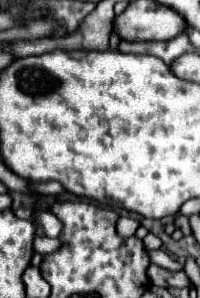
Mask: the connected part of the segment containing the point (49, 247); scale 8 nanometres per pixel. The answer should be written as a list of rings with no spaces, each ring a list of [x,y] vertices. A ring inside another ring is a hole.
[[[35,235],[33,239],[33,249],[41,255],[45,253],[53,253],[61,247],[61,241],[59,239],[51,239],[51,237],[45,237],[45,235]]]

